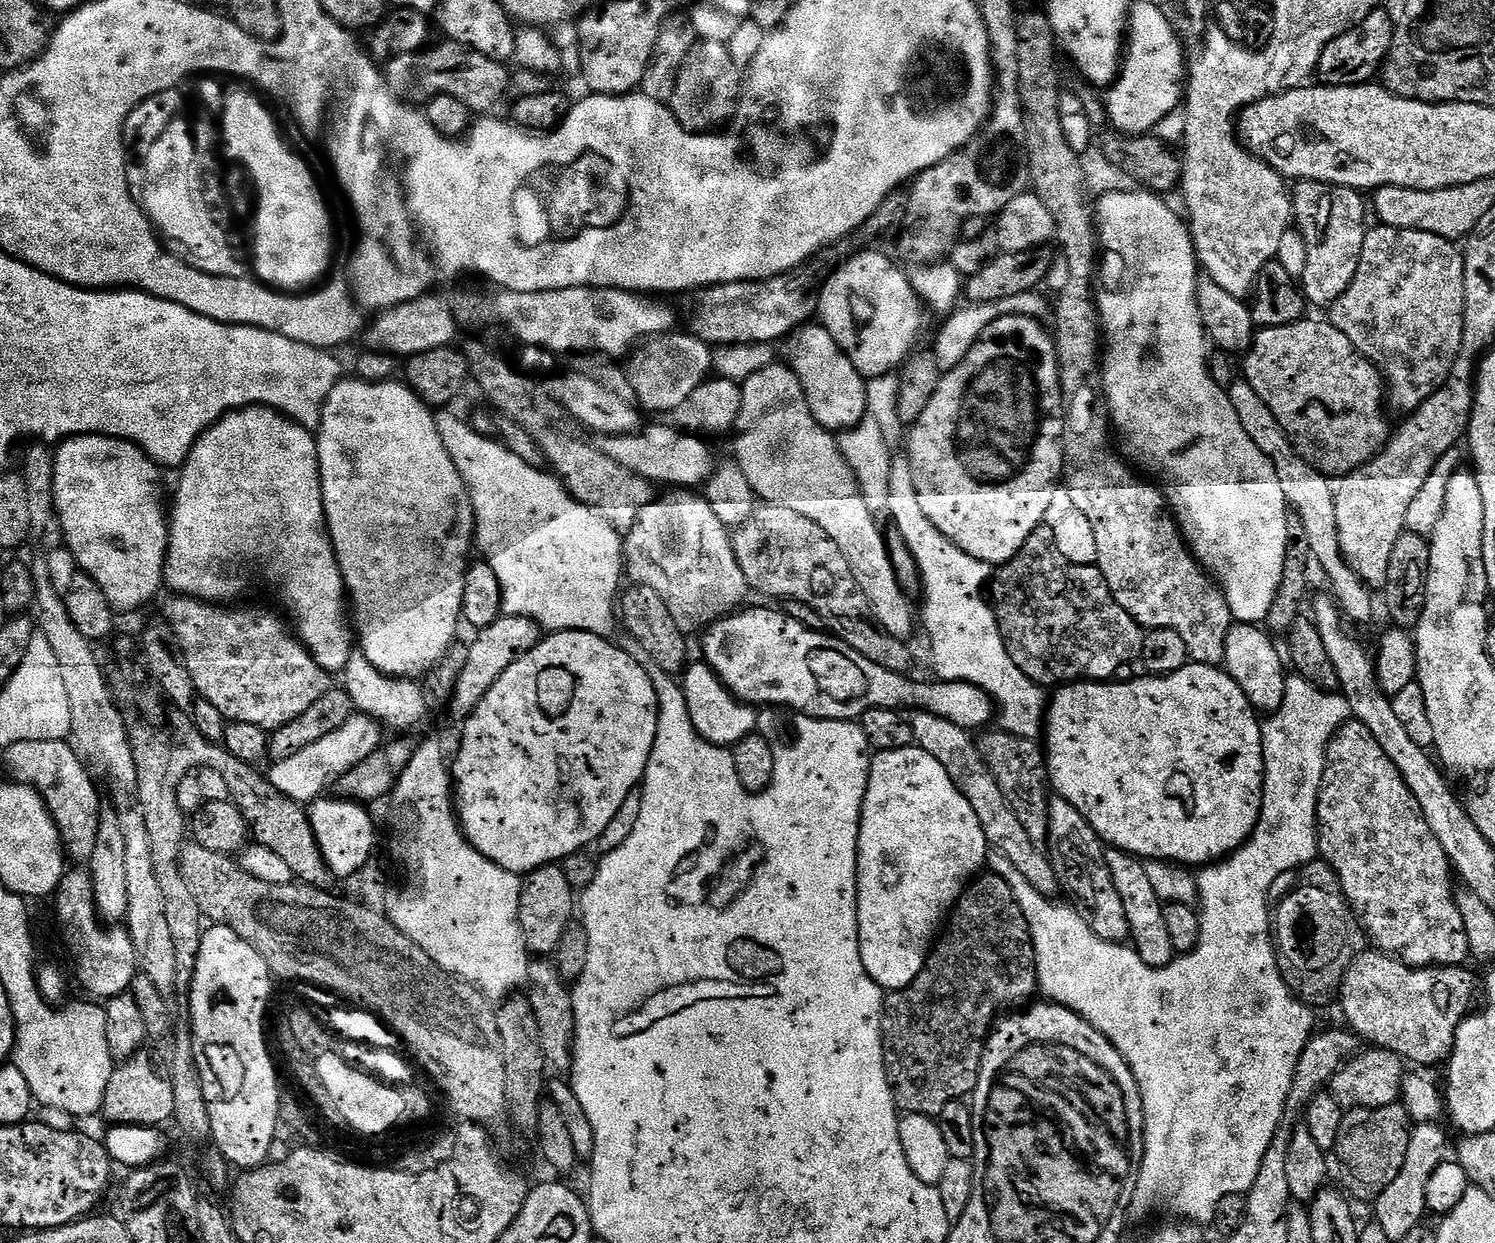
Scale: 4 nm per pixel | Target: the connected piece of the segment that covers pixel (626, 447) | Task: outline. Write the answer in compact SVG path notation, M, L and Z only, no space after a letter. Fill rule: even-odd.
M652 424L649 428L643 428L627 434L605 435L601 439L604 441L599 441L598 447L614 462L626 466L631 472L637 472L649 482L658 480L668 484L664 486L692 490L697 487L695 484L703 485L713 475L708 448L699 435L689 434L675 426L667 428L664 424Z

